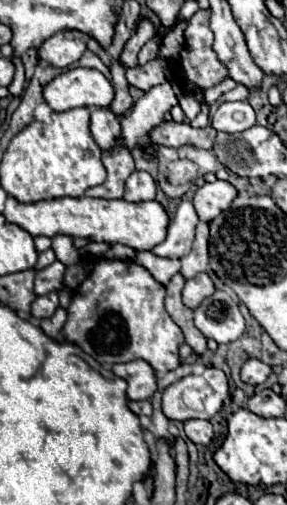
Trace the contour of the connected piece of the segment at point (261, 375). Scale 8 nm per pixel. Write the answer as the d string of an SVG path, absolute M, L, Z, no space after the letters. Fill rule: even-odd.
M247 359L243 363L243 367L241 367L239 377L241 377L243 383L259 385L259 383L263 383L269 377L269 373L271 373L271 367L265 365L263 361L259 361L259 359Z

